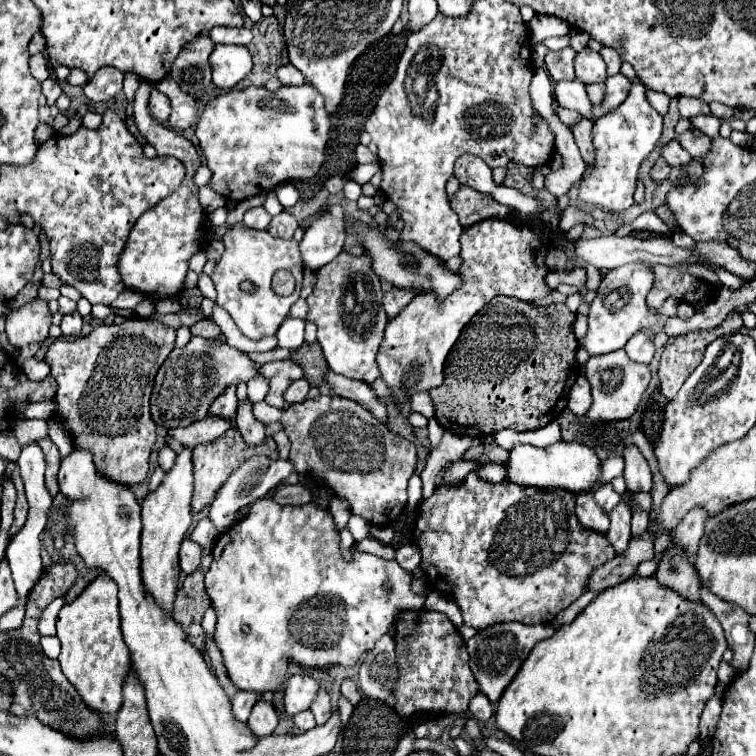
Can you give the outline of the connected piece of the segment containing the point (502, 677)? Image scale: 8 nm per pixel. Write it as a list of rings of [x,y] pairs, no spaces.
[[[496,623],[478,631],[466,645],[470,653],[470,669],[480,685],[480,691],[490,699],[490,703],[498,703],[504,689],[516,677],[522,661],[528,657],[532,647],[548,639],[554,633],[552,625],[524,625],[524,623]]]

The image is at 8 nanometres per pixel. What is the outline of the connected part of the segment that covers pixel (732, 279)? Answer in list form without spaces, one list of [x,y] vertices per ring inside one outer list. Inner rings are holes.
[[[716,269],[716,275],[718,275],[718,279],[720,279],[720,285],[724,285],[724,287],[732,287],[732,289],[736,289],[736,287],[740,287],[740,285],[744,285],[744,279],[738,279],[736,275],[732,275],[732,273],[724,273],[724,269]]]

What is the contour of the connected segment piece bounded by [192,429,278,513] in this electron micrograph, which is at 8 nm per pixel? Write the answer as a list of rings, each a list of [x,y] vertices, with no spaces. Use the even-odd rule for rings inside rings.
[[[230,429],[224,437],[220,437],[218,441],[206,443],[206,445],[196,445],[194,447],[194,479],[196,479],[196,489],[194,489],[194,499],[192,499],[192,511],[198,513],[204,507],[208,507],[216,495],[216,491],[222,487],[222,483],[228,479],[228,475],[246,459],[250,459],[252,455],[266,455],[270,459],[278,459],[278,449],[272,437],[266,437],[260,445],[246,445],[246,441],[242,441],[240,431]]]

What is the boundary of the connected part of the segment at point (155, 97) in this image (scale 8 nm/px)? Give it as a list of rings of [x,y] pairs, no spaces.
[[[152,89],[152,95],[150,95],[150,113],[158,121],[166,121],[168,115],[170,115],[170,101],[168,101],[168,97],[164,97],[156,89]]]

